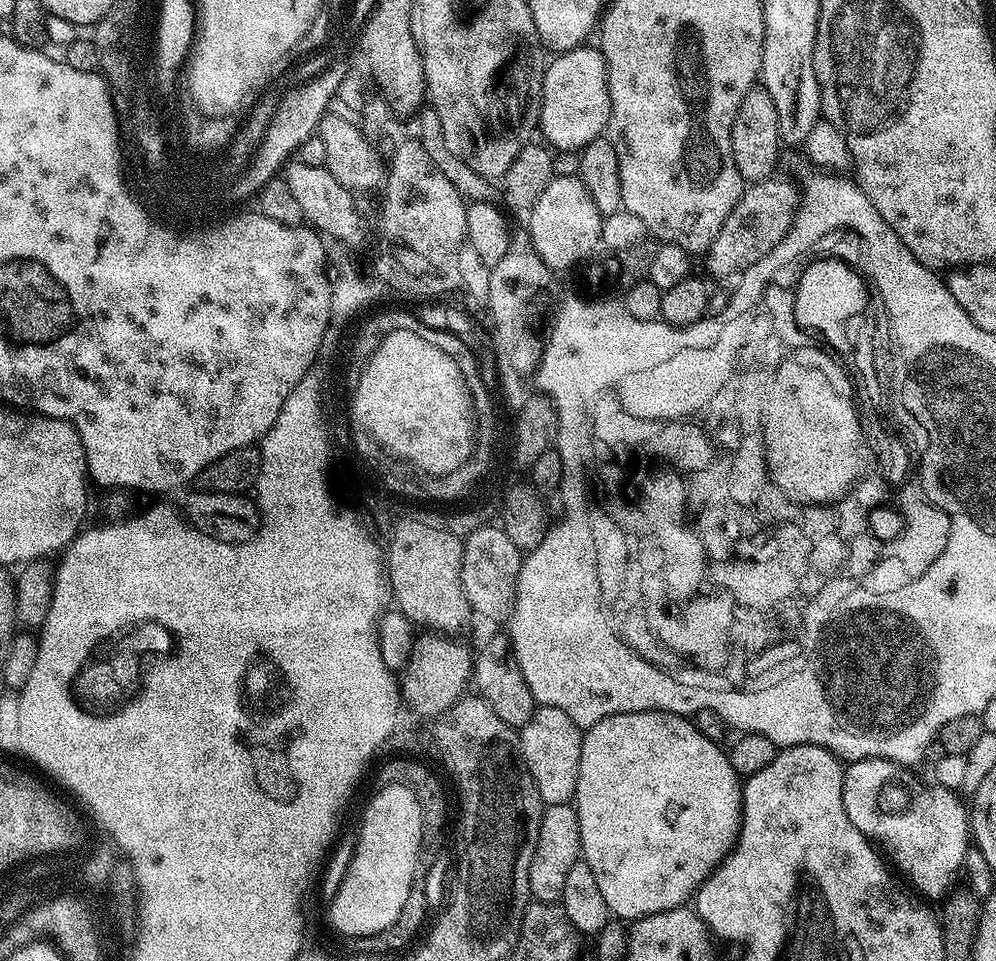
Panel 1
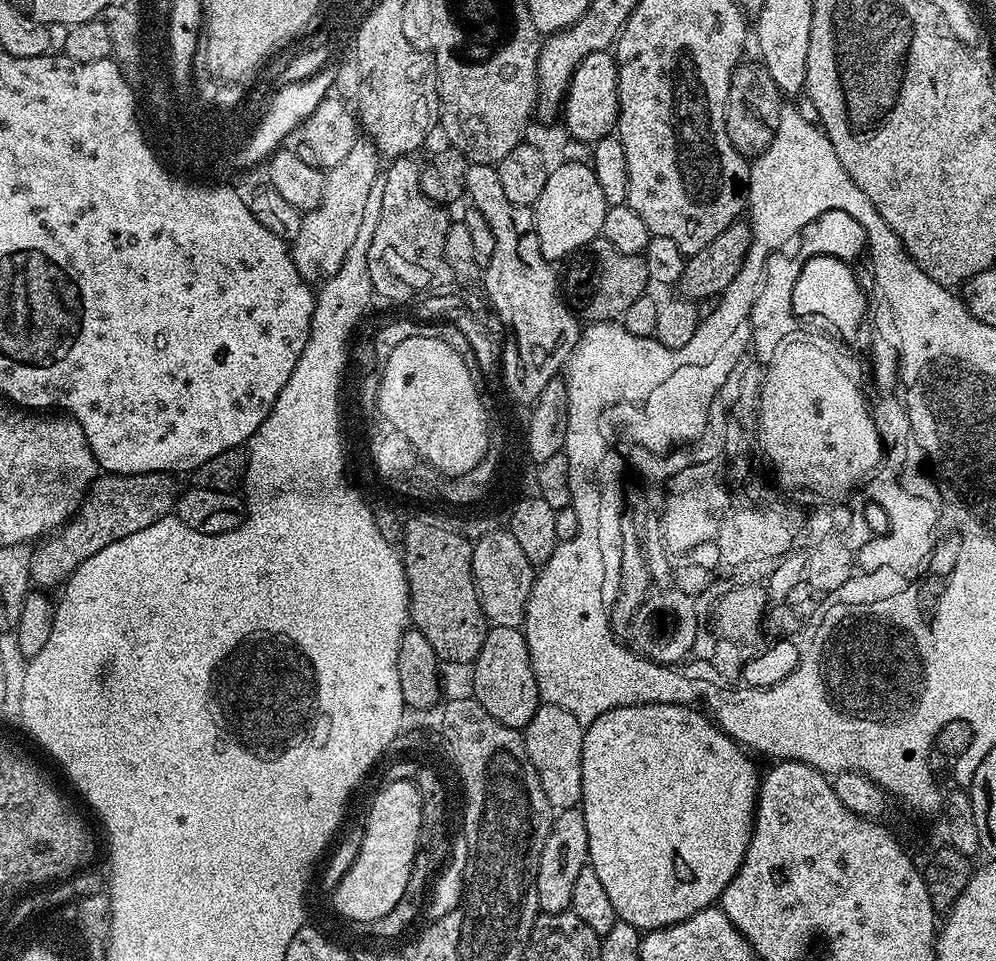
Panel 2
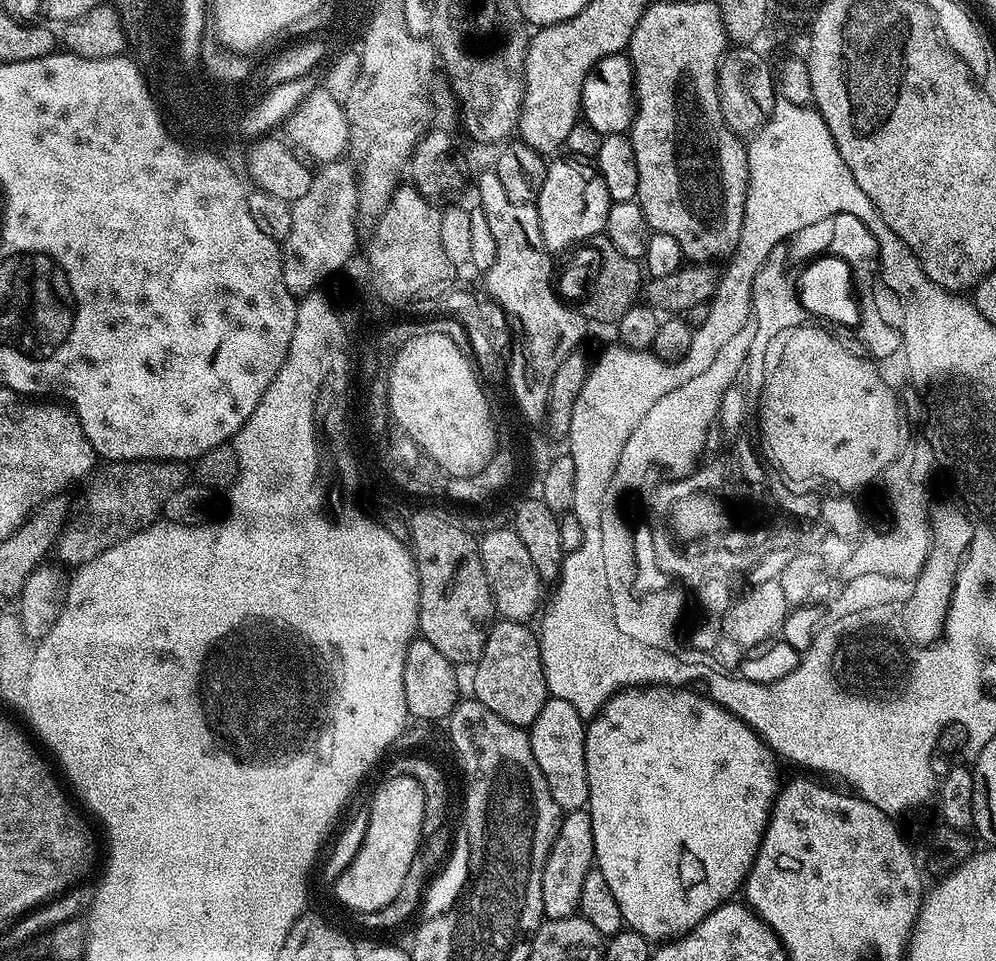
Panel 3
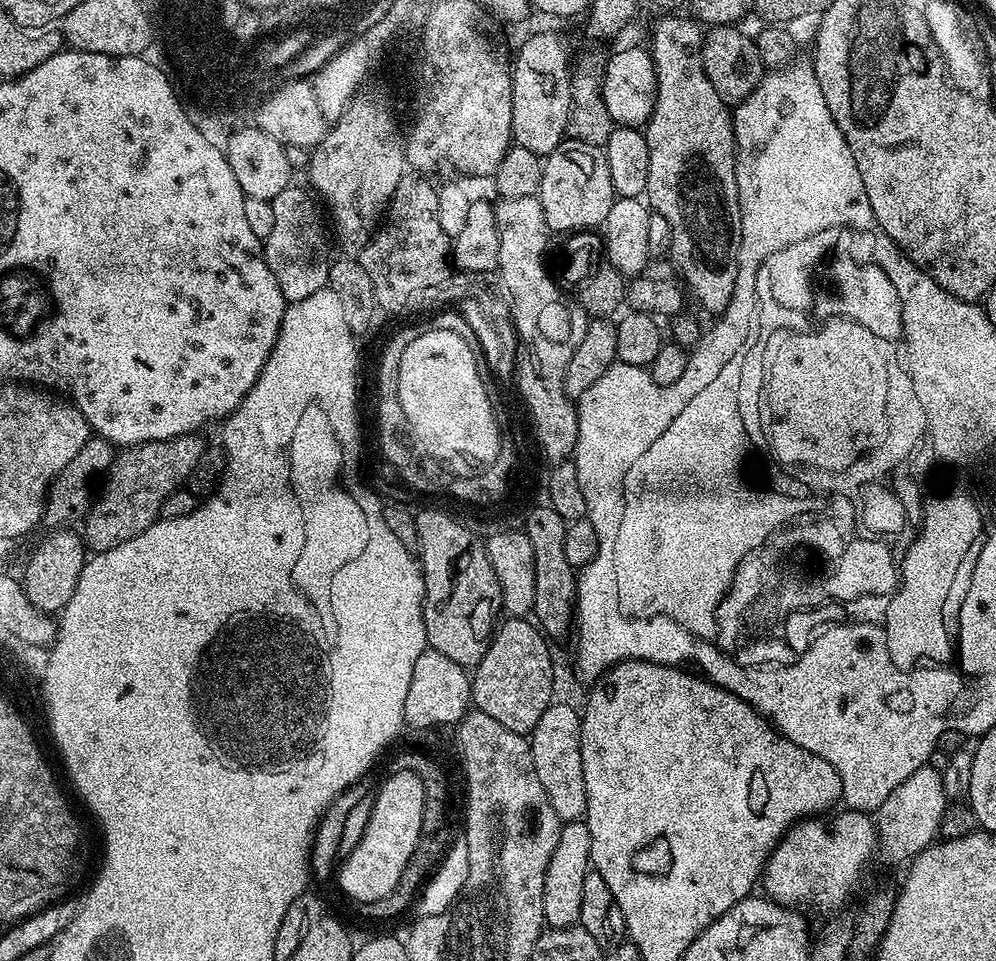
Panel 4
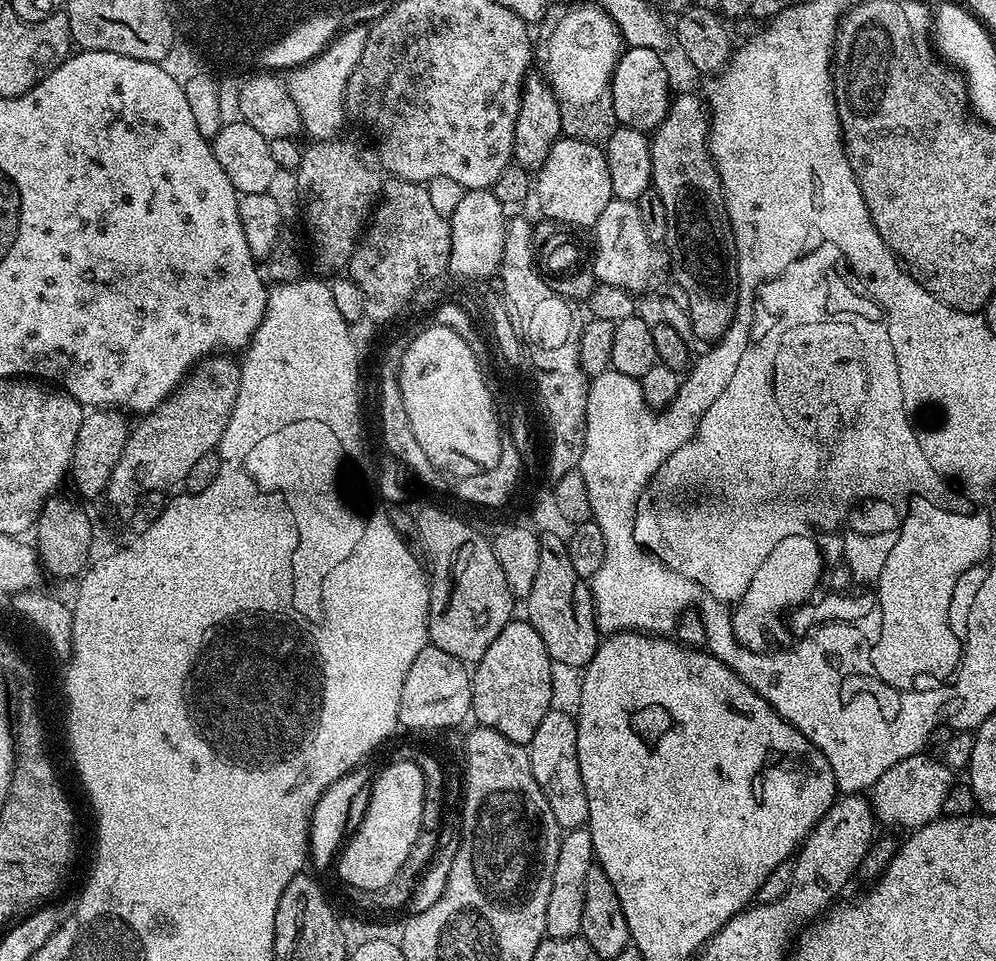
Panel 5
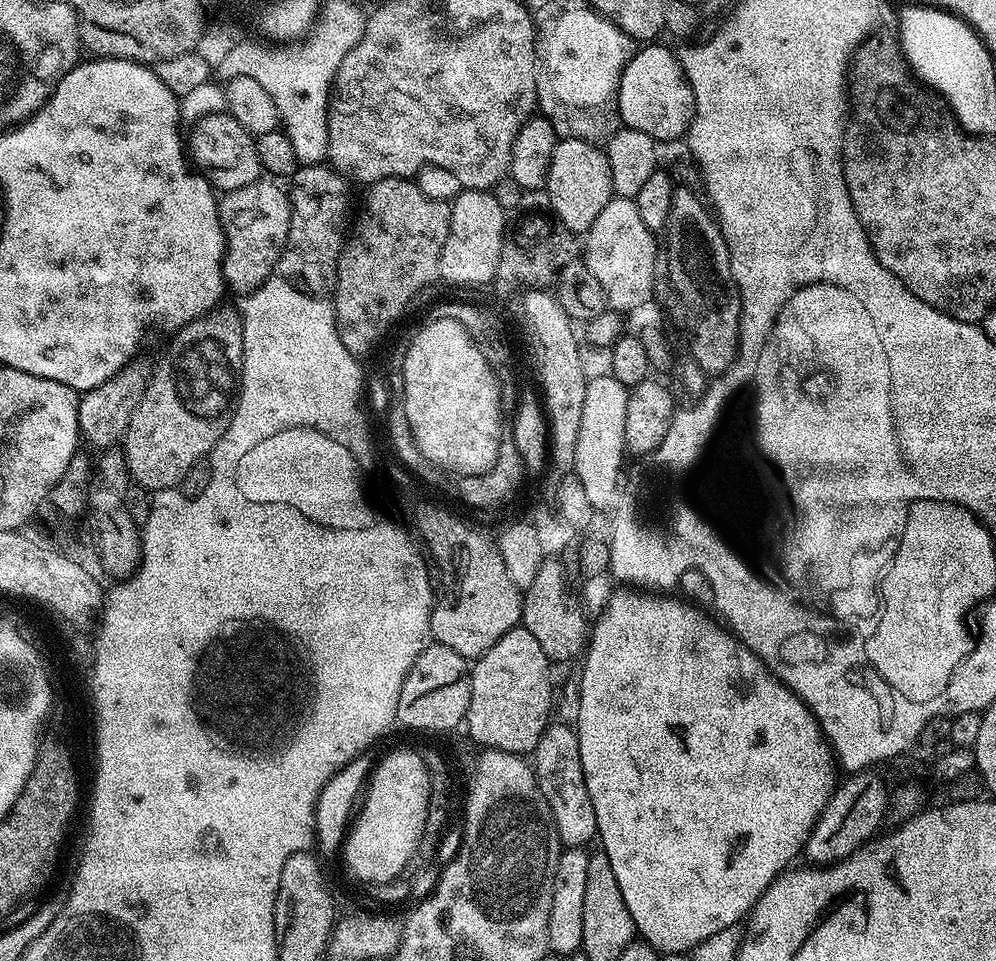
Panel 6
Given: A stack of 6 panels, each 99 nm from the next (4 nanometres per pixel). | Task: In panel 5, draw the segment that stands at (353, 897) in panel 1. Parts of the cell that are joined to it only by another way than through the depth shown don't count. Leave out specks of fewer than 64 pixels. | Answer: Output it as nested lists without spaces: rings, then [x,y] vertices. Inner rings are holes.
[[[396,764],[394,768],[388,768],[388,774],[384,775],[380,780],[375,782],[376,793],[374,798],[366,800],[368,809],[364,812],[364,817],[360,820],[360,825],[347,837],[346,843],[343,845],[342,851],[339,853],[338,859],[344,863],[344,876],[348,876],[348,880],[352,880],[352,884],[360,884],[364,888],[377,888],[383,886],[389,881],[394,873],[400,869],[400,859],[408,852],[409,844],[412,844],[412,839],[416,836],[416,820],[420,820],[420,806],[422,804],[422,777],[420,772],[416,772],[416,768],[412,768],[412,764]]]

